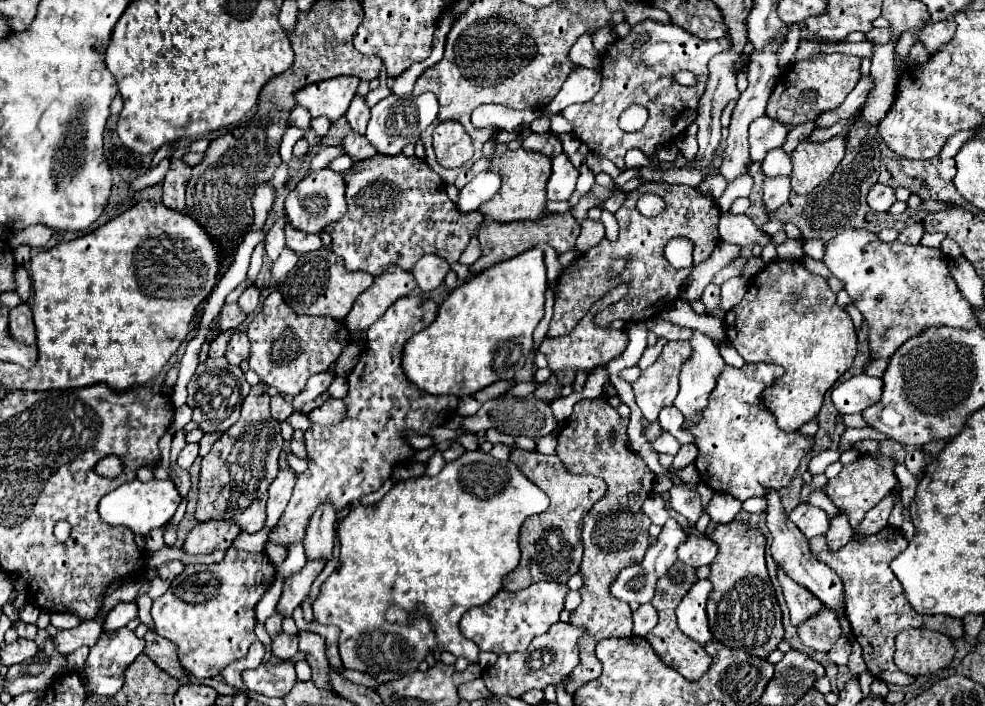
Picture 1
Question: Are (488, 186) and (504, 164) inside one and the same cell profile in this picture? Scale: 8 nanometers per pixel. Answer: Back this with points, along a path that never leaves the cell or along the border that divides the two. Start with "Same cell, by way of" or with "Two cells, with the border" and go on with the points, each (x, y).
Two cells, with the border (478, 212), (479, 207), (484, 205), (484, 202), (494, 198), (502, 187), (502, 177), (497, 172), (489, 169)

